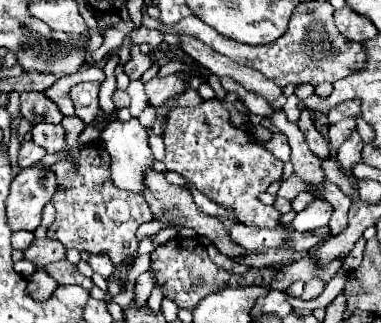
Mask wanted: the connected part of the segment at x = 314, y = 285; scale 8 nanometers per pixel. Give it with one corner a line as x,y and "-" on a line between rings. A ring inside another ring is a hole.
308,282
306,286
304,286
304,292
302,292
302,300
312,300
312,298
316,298
316,296
320,296
320,292
324,290
324,286
326,284
322,284
322,282

